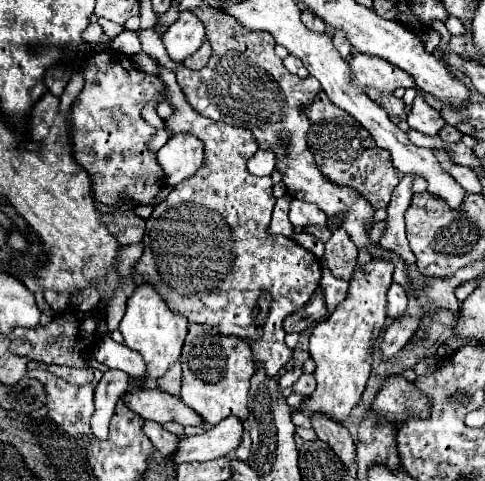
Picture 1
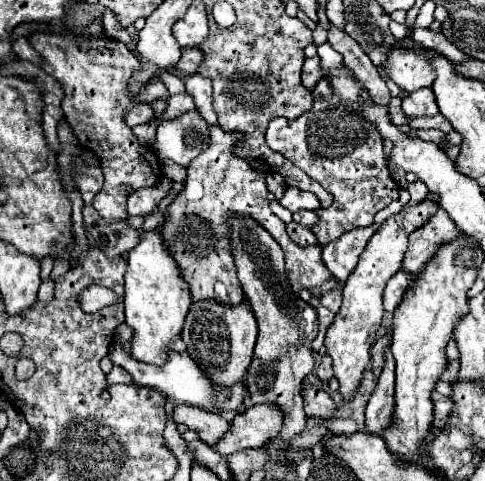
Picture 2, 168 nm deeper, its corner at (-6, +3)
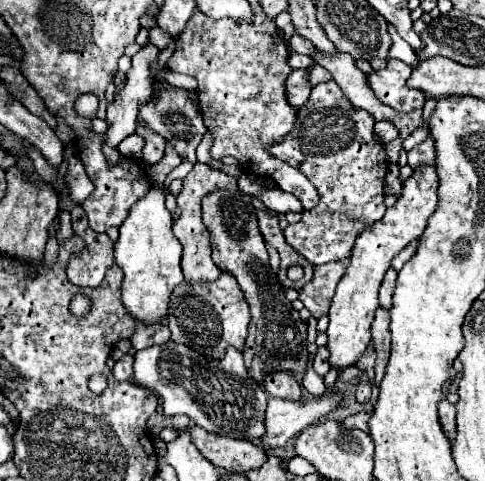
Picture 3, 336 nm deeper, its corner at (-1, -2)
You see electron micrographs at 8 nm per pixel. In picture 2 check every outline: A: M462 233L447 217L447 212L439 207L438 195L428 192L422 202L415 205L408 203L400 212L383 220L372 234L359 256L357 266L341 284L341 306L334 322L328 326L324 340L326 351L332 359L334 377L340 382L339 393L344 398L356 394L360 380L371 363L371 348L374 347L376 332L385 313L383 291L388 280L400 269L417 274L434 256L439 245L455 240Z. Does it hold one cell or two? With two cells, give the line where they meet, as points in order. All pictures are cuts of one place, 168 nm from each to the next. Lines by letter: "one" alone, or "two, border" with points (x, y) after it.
A: two, border (438, 206), (427, 222), (408, 237), (408, 244), (401, 260), (402, 268)

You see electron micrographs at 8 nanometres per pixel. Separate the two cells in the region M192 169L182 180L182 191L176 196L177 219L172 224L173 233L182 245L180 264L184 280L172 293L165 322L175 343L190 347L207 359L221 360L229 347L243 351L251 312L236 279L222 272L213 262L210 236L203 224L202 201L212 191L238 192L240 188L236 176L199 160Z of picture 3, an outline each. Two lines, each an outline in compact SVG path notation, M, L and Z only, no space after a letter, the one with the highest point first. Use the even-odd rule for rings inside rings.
M199 160L193 164L192 169L182 180L182 191L176 196L177 219L173 220L172 230L182 245L180 264L184 281L188 283L213 283L221 277L222 269L219 269L212 259L210 236L207 232L207 227L203 224L202 201L212 191L238 192L240 188L238 187L238 178L236 176L206 165L206 163Z
M222 272L213 283L179 283L172 293L165 322L175 343L190 347L207 359L221 360L229 347L243 351L251 312L236 279Z

